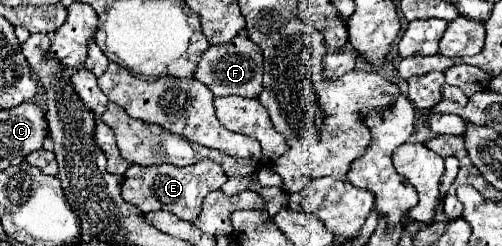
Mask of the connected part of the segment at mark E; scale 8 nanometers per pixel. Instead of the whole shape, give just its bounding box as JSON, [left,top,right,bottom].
[122,160,226,222]

